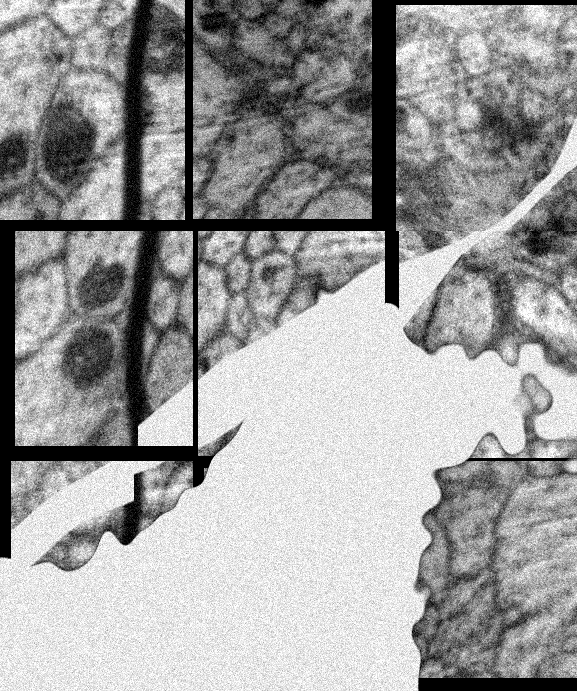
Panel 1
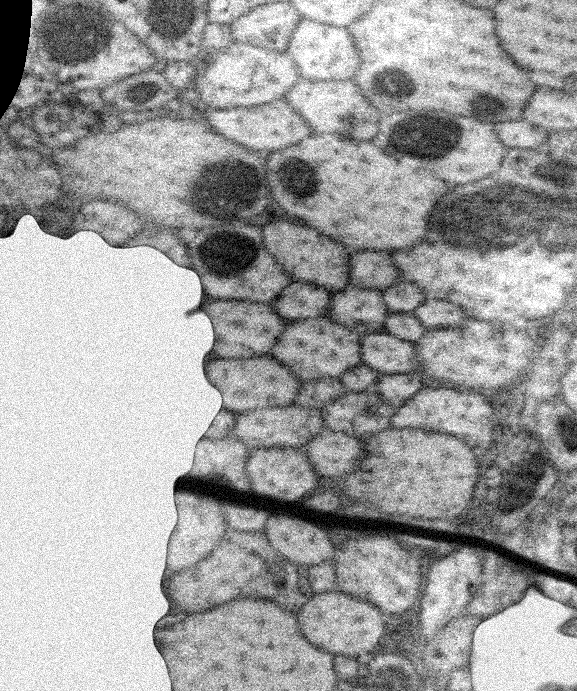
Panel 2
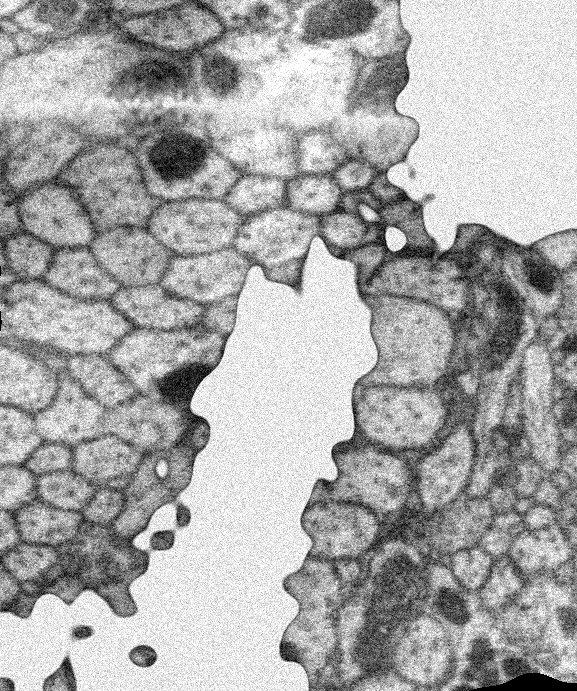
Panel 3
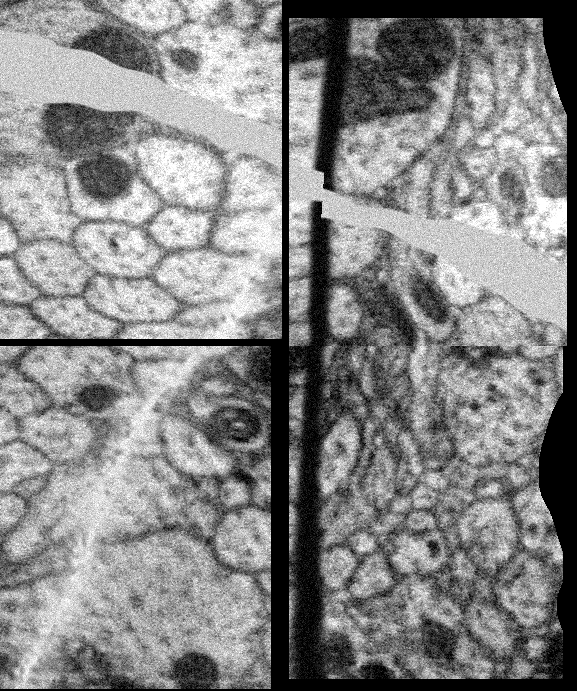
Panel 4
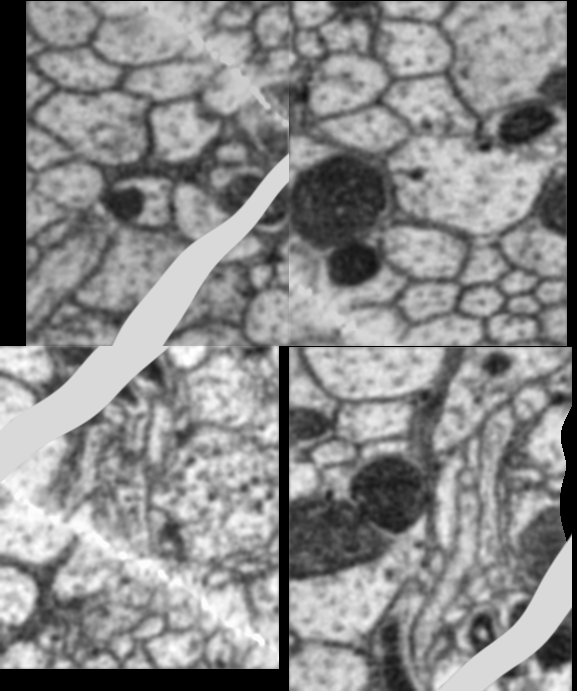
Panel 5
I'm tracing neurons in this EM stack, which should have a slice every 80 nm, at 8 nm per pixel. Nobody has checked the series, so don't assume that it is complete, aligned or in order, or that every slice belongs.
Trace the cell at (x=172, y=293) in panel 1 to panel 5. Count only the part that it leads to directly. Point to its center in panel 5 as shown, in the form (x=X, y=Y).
(x=424, y=301)

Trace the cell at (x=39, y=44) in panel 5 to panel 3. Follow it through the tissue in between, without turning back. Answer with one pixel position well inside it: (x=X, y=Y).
(x=75, y=271)

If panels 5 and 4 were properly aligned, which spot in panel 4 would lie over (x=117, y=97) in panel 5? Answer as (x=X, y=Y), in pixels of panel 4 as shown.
(x=94, y=351)

